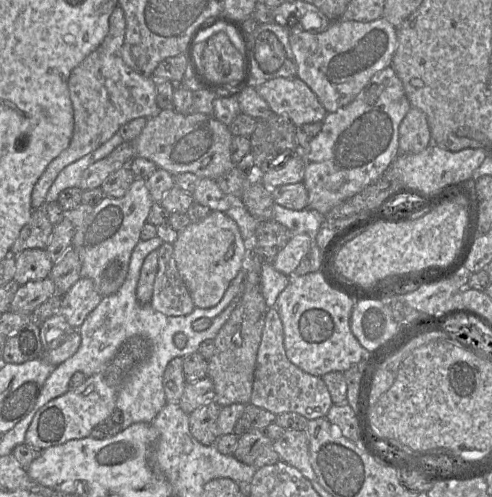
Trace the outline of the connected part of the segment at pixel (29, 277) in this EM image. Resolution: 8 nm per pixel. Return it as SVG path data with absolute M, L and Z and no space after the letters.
M27 249L15 256L14 280L21 286L29 281L45 279L50 275L54 262L46 249Z

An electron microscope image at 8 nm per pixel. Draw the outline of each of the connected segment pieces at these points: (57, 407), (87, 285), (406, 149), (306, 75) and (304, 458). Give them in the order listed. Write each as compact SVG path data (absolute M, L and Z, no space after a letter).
M143 336L129 338L107 370L87 377L78 387L69 389L65 394L50 400L41 407L26 431L24 443L44 450L72 439L90 436L92 429L106 420L116 409L119 384L134 366L149 356L150 350L151 346L147 338Z
M80 277L62 296L60 314L75 330L102 300L91 279Z
M411 107L399 127L401 153L418 153L432 144L432 136L426 115Z
M383 17L370 22L359 22L340 19L338 21L331 21L331 24L328 26L328 28L320 33L311 33L307 31L290 32L289 43L291 51L295 58L295 62L297 64L297 77L314 92L325 110L328 113L332 113L352 102L376 73L388 66L391 66L394 53L397 49L397 35L396 28Z
M287 429L273 442L279 460L298 469L308 480L317 480L311 466L306 430Z

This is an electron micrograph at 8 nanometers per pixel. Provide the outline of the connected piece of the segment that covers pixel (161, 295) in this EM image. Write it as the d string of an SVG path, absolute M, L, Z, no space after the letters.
M163 242L158 248L158 271L153 285L150 305L167 316L185 316L195 305L177 269L173 245Z

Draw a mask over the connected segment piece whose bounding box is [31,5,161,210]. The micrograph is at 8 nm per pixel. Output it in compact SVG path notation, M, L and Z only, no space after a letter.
M117 5L109 18L109 31L103 42L71 71L68 79L68 88L73 107L73 135L68 147L50 162L36 182L31 196L34 210L44 206L50 187L58 174L66 166L96 150L116 134L119 128L125 123L140 117L151 118L161 110L157 104L157 81L155 81L153 77L145 76L139 71L129 67L123 60L122 46L125 39L125 29L126 21L124 12L123 9Z

